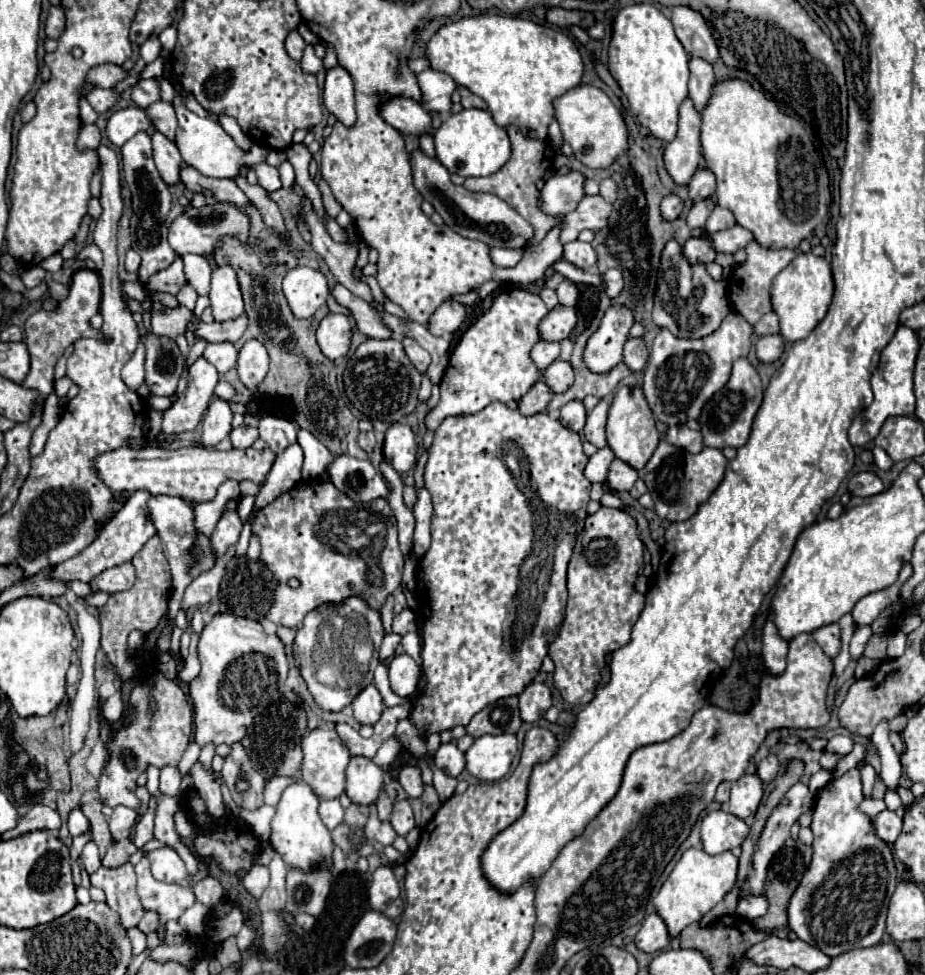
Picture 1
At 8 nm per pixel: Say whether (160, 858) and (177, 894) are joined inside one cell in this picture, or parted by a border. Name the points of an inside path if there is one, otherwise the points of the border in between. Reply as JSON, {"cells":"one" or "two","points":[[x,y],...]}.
{"cells":"two","points":[[134,867],[143,857],[147,857],[150,861],[153,877],[156,880],[178,884],[187,882]]}

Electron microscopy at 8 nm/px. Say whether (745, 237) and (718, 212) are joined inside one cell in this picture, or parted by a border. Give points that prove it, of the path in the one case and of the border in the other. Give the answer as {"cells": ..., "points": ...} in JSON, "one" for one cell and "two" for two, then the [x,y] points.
{"cells":"two","points":[[705,228],[709,233],[716,233],[719,231],[724,231],[725,229],[730,229],[731,227],[734,227],[736,224]]}

